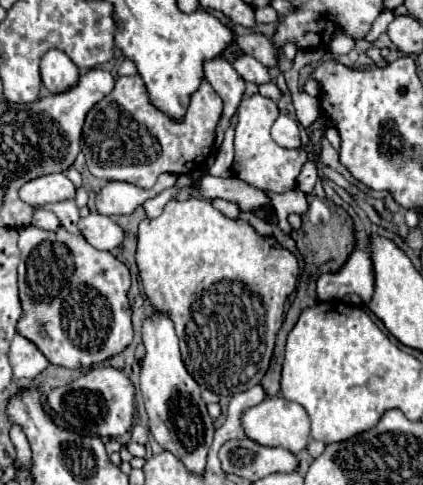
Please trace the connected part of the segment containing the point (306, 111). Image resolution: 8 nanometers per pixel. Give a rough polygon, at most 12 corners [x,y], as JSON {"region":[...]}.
{"region":[[291,71],[283,73],[297,120],[307,130],[319,116],[319,100],[298,89]]}

